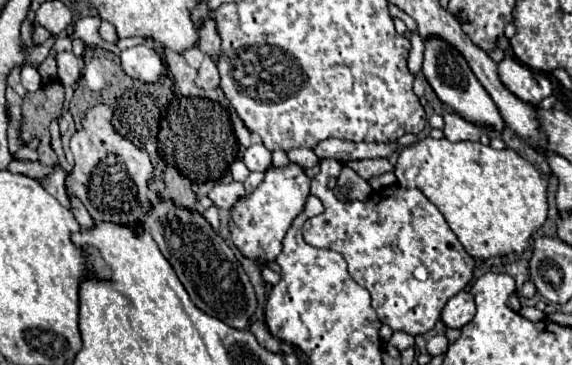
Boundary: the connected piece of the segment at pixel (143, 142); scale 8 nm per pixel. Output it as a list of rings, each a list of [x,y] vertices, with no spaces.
[[[88,45],[84,49],[84,69],[82,69],[80,79],[78,79],[78,91],[74,91],[74,97],[70,101],[70,113],[74,117],[76,129],[80,129],[82,127],[82,119],[84,119],[82,115],[90,107],[98,105],[98,103],[104,103],[104,105],[112,107],[112,111],[114,111],[112,125],[114,125],[116,133],[120,133],[122,137],[130,139],[136,147],[144,149],[157,168],[154,183],[149,184],[149,189],[153,191],[154,188],[163,188],[159,189],[158,194],[164,198],[164,190],[166,188],[166,195],[172,201],[176,201],[176,205],[182,205],[186,209],[194,209],[196,195],[192,191],[192,183],[184,175],[180,175],[174,167],[166,165],[160,153],[158,153],[158,139],[156,139],[156,135],[158,135],[158,123],[160,123],[162,109],[168,105],[168,101],[172,97],[174,97],[174,93],[172,93],[172,81],[170,81],[168,75],[162,75],[156,83],[134,81],[134,79],[130,79],[120,69],[116,53],[106,51],[102,47],[90,47]]]

